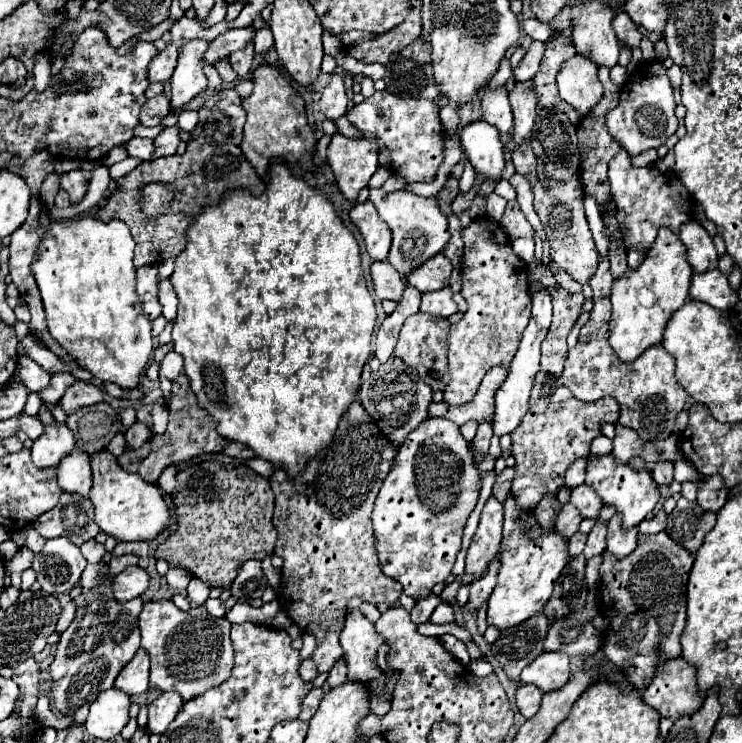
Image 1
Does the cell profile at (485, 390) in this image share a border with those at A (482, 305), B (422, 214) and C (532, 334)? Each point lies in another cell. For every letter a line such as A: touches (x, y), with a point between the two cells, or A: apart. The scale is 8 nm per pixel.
A: touches (477, 388)
B: apart
C: touches (497, 391)

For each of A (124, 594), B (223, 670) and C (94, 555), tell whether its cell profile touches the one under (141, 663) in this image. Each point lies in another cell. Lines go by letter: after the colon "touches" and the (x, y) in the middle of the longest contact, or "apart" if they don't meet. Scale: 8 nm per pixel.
A: apart
B: touches (150, 663)
C: apart

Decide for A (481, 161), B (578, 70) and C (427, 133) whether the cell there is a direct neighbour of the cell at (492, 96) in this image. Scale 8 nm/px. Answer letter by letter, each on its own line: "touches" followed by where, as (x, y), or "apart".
A: touches (494, 127)
B: apart
C: apart

